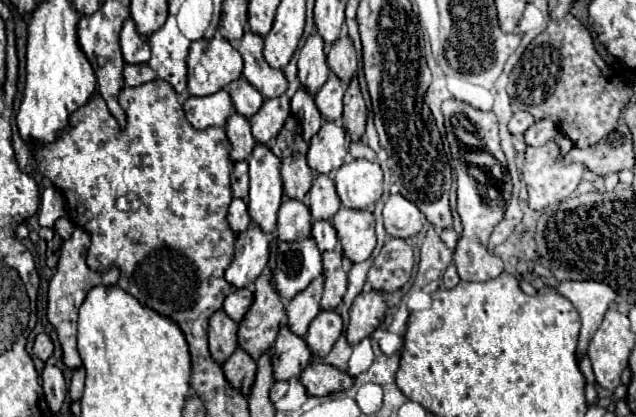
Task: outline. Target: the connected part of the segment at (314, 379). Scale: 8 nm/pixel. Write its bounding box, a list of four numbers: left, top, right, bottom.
[300,362,354,396]

